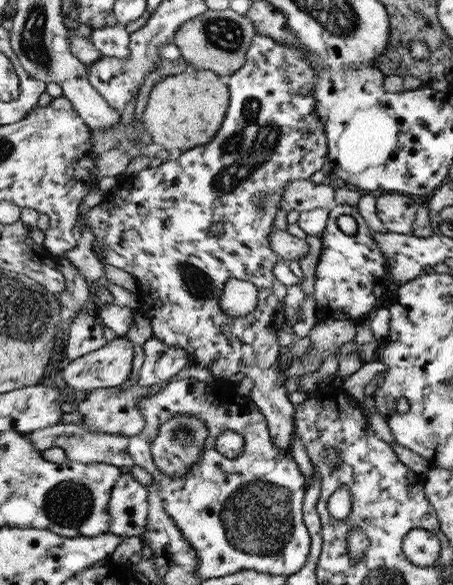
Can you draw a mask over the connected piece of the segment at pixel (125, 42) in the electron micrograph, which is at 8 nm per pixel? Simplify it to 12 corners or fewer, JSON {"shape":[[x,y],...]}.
{"shape":[[124,26],[93,30],[92,44],[104,57],[126,58],[130,36]]}

